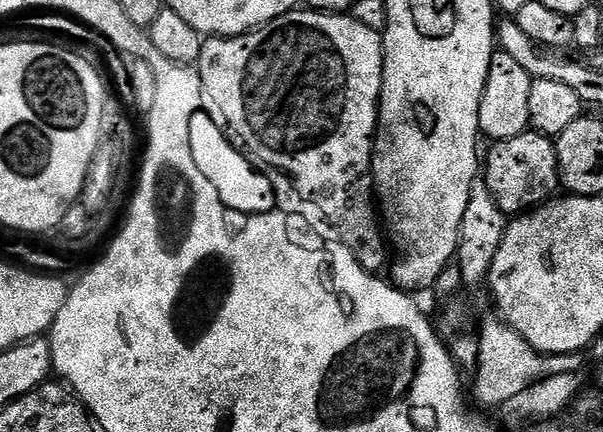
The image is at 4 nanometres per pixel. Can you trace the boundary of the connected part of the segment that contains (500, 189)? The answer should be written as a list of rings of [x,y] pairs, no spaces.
[[[528,131],[508,141],[497,141],[485,153],[485,188],[491,192],[504,215],[522,215],[552,200],[560,192],[555,141],[542,133]]]

